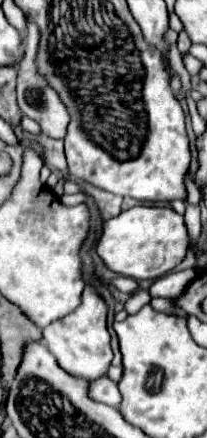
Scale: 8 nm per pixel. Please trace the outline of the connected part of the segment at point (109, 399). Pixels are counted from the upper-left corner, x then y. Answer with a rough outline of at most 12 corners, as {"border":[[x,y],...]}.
{"border":[[107,375],[89,381],[89,397],[119,407],[121,393]]}

